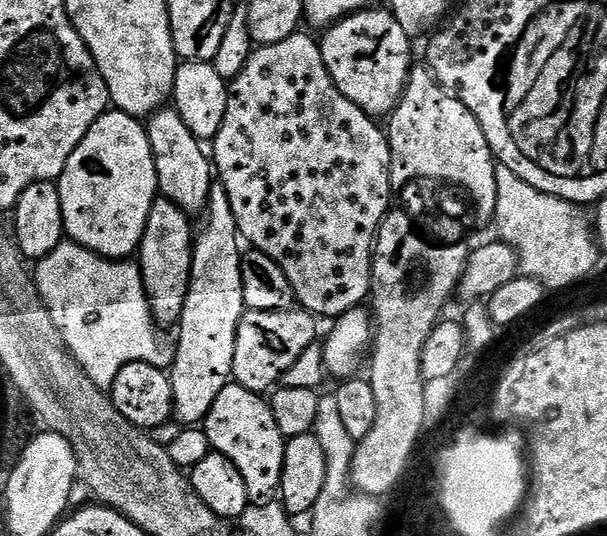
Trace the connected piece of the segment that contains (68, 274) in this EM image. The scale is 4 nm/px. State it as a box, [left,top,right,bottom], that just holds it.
[34,242,165,390]

